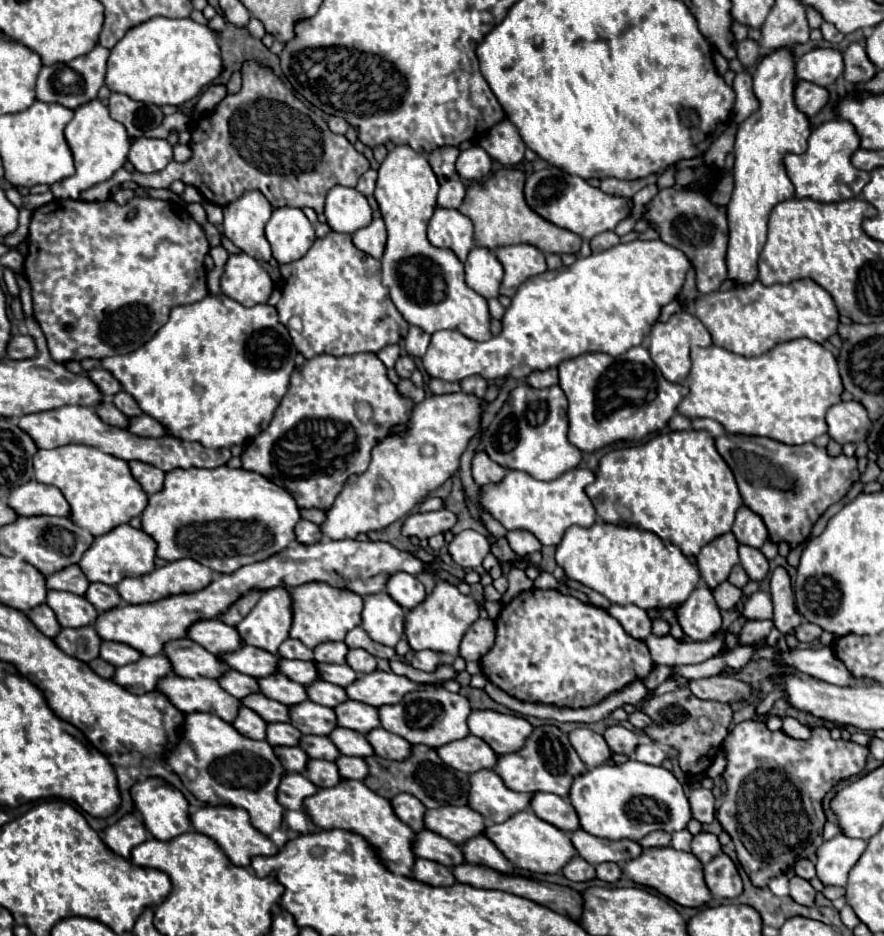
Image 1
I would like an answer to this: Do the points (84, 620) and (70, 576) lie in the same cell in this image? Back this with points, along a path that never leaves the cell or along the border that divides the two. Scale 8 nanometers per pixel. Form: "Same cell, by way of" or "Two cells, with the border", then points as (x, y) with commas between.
Two cells, with the border (49, 589), (72, 592), (72, 594), (77, 594), (78, 596), (84, 595)

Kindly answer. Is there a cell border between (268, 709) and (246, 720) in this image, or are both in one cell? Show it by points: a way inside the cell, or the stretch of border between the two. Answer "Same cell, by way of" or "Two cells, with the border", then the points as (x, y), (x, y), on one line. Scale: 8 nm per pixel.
Two cells, with the border (241, 705), (247, 706), (250, 710), (256, 712), (267, 723)

